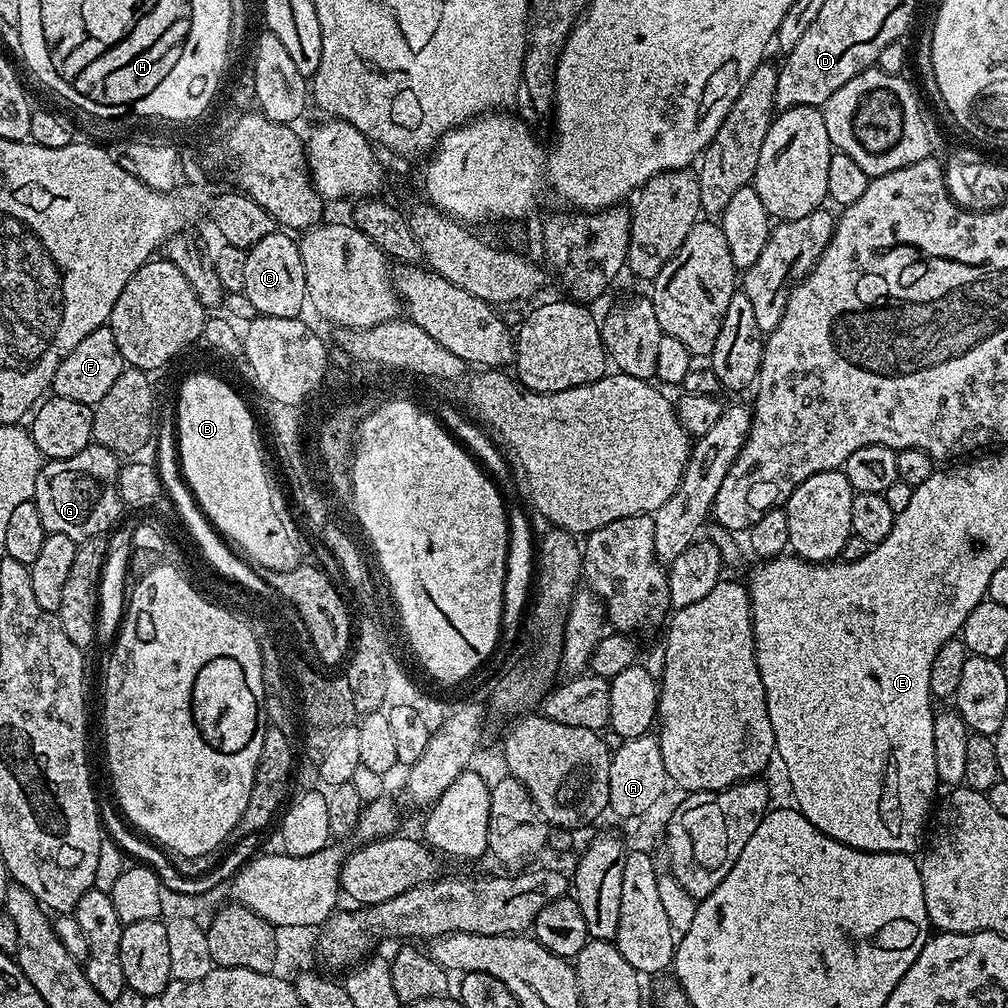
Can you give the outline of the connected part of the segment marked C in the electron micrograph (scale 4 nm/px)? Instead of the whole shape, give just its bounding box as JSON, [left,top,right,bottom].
[243,230,306,319]

